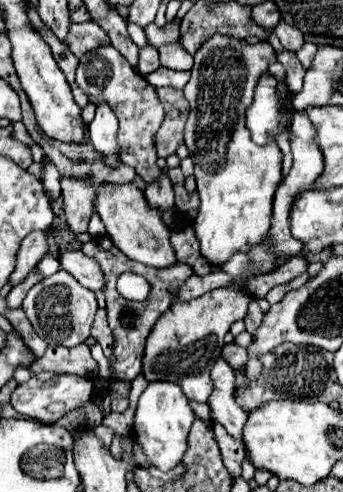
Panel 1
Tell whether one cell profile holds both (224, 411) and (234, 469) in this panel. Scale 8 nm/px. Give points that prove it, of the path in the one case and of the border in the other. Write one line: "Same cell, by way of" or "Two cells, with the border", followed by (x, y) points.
Two cells, with the border (212, 422), (217, 422), (223, 425), (223, 427), (227, 430), (227, 433), (230, 433), (244, 447)

